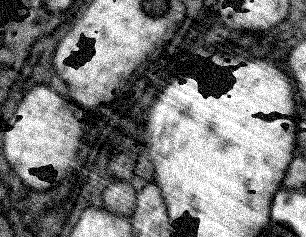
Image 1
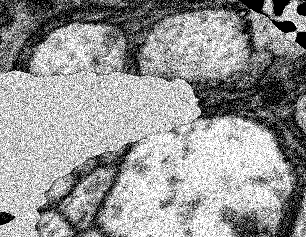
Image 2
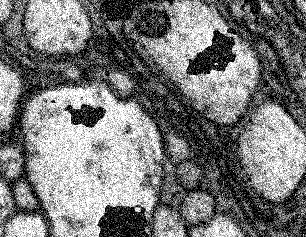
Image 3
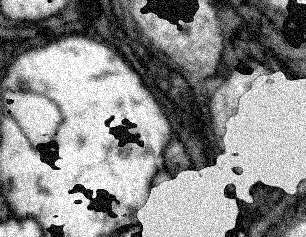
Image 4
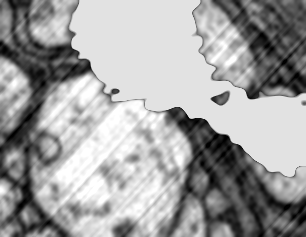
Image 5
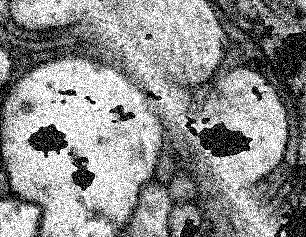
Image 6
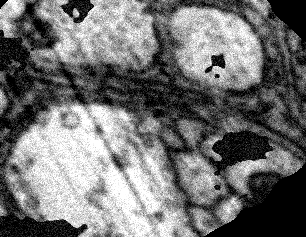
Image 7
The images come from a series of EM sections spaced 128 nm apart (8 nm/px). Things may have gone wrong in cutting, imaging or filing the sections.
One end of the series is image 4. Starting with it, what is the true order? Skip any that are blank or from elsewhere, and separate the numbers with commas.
4, 2, 5, 6, 7, 1, 3

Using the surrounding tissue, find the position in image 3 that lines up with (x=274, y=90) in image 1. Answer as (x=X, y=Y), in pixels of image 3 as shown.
(x=36, y=110)

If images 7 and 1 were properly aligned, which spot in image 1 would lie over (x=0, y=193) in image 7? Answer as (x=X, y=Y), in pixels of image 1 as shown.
(x=299, y=77)

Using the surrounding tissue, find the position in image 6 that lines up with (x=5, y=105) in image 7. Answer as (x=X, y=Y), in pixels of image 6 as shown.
(x=75, y=29)

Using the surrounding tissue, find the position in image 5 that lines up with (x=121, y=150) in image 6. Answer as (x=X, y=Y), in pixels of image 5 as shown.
(x=153, y=169)

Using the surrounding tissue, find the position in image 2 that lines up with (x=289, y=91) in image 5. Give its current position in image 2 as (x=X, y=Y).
(x=101, y=28)

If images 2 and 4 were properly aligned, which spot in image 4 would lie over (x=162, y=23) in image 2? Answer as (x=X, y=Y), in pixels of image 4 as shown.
(x=223, y=32)

